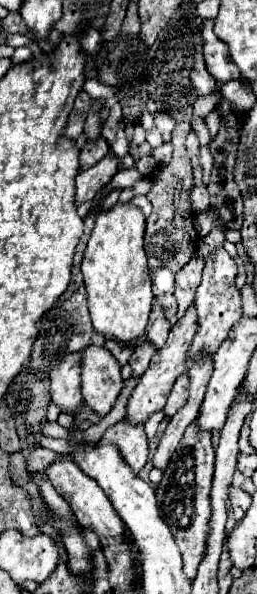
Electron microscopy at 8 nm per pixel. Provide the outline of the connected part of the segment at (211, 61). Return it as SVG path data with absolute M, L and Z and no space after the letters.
M203 20L201 22L205 68L219 84L223 84L227 80L237 80L237 78L241 78L239 68L235 66L235 62L231 62L227 44L213 34L213 24L215 24L213 20Z

